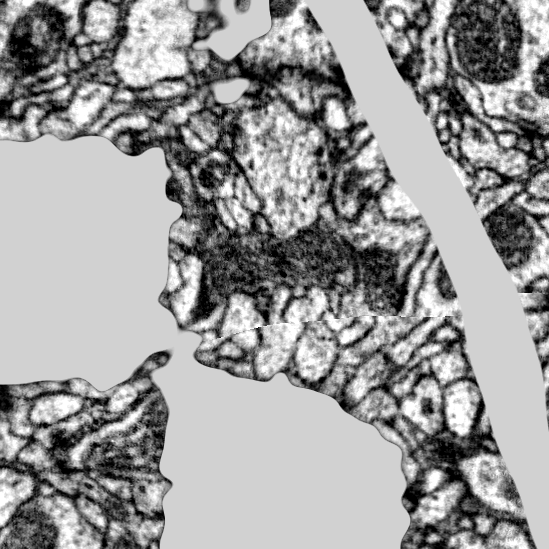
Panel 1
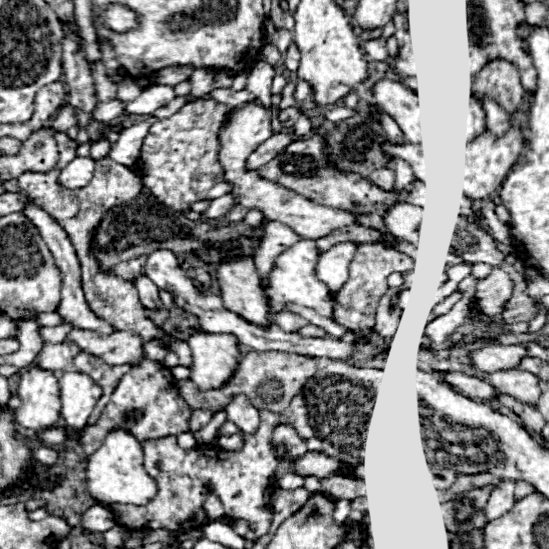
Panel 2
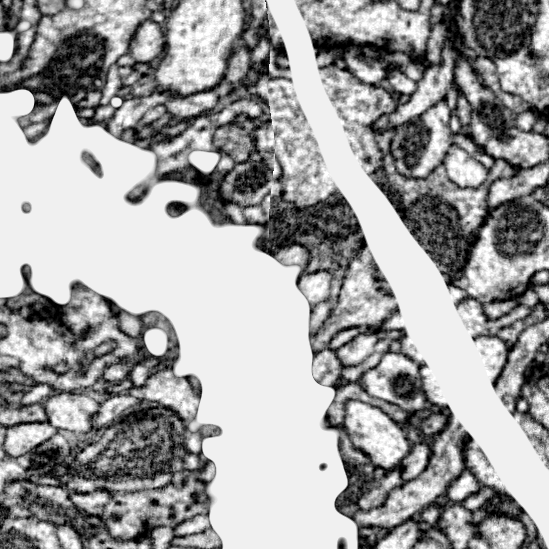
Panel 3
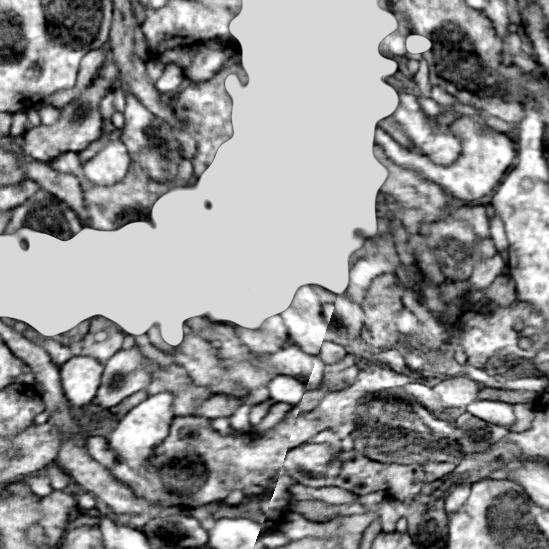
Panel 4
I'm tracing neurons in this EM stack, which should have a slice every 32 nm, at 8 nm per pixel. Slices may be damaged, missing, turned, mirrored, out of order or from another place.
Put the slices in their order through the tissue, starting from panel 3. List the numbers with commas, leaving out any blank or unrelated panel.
3, 4, 1, 2

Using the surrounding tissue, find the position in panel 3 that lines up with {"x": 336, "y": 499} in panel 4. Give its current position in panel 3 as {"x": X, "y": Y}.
{"x": 197, "y": 527}

